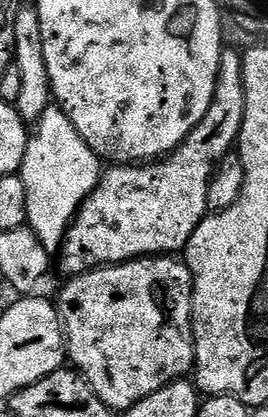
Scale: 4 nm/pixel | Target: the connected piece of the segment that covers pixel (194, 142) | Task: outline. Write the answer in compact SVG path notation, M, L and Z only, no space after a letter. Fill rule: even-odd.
M228 46L220 52L218 76L210 108L175 151L158 161L131 166L108 166L101 171L100 181L72 219L58 249L61 277L81 276L83 272L91 272L94 268L124 264L127 260L176 254L187 248L189 238L208 212L206 190L212 170L237 143L244 112L243 55L235 47Z

